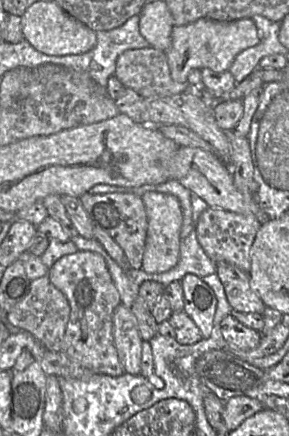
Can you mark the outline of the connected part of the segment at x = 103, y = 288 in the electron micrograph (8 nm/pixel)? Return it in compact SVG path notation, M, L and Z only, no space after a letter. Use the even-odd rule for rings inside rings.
M77 251L58 259L49 269L47 276L50 282L67 298L70 305L70 316L62 340L62 349L68 357L89 369L92 373L109 376L121 376L125 373L114 345L113 339L113 312L121 303L104 259L91 251Z

